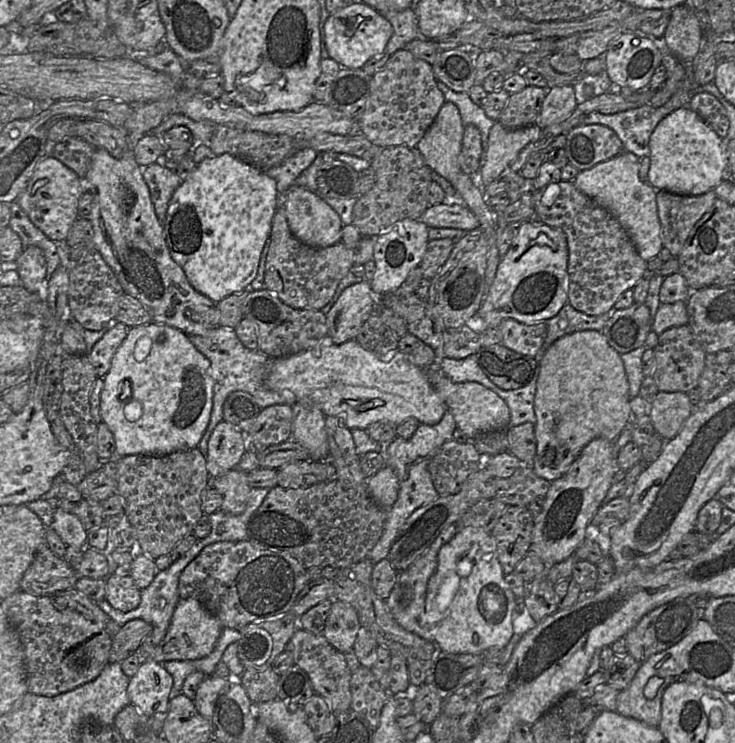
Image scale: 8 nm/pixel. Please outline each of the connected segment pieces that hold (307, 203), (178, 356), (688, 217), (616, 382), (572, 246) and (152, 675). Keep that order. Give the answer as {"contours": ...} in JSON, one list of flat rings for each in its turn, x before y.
{"contours":[[[292,185,284,194,283,208,292,234,302,243,313,248,326,248,341,240,342,223,337,213,314,193]],[[150,322,129,328,127,335,115,352,111,360,111,366,103,377,104,385,100,395,100,415,113,435,115,442,115,458,128,455,167,455,176,451,189,450,197,447,210,420,212,410,213,380,210,376,210,362,189,341,189,336,176,328,166,324]],[[713,190,698,196,657,192,656,204,662,245,673,257,677,257,683,250,695,224,711,208,716,198]],[[578,331,557,339,540,361,534,397,537,447,531,467,535,474,552,482,567,472,582,449,593,439,605,438,614,442,632,420,630,399,629,382,621,354,609,345,601,331]],[[573,181,551,183,538,190,532,190,532,197,537,221,553,228,561,229,568,246,568,299,574,309,591,316,612,312,614,304,625,291,634,286,645,276,647,262,638,254,631,239,620,223,606,209,580,192]],[[143,659,137,672,129,678,127,696,141,713,154,716,167,712,172,686,173,678,161,663]]]}

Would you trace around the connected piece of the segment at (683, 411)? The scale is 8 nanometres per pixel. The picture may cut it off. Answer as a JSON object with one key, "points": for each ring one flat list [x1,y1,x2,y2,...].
{"points":[[659,391,650,409,655,432,664,440,674,438,692,414,693,406,685,392]]}

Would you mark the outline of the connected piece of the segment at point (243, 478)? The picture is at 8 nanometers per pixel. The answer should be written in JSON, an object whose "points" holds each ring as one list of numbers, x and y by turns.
{"points":[[232,469,210,478,209,486,214,487,222,496,220,510,231,515,241,514,245,510,252,489,247,473]]}

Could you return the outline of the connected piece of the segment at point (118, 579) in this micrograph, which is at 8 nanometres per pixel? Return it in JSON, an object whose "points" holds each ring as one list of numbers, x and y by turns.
{"points":[[127,573,109,574,105,579,104,599,116,610,128,611,138,602,139,588]]}

